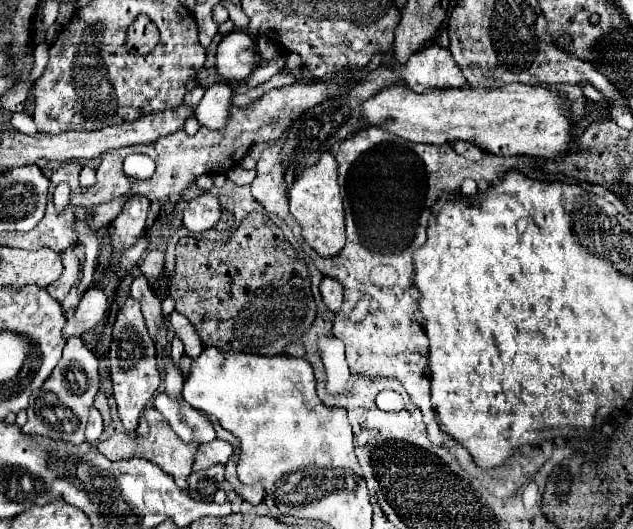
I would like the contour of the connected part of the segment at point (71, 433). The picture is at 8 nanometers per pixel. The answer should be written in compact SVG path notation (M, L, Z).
M71 336L53 374L39 390L33 392L27 406L27 422L21 430L25 434L41 434L71 444L81 444L85 440L85 424L89 418L89 410L93 408L93 398L97 394L97 368L99 362L95 354L83 344L81 336Z

